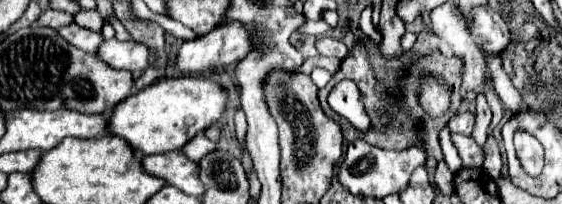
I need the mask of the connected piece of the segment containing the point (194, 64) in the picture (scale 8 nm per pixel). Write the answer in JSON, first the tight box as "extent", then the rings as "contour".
{"extent":[174,23,252,75],"contour":[[[226,23],[216,27],[214,31],[210,31],[208,35],[202,35],[194,41],[186,41],[182,43],[182,47],[176,53],[176,61],[174,67],[182,73],[182,75],[202,75],[208,71],[214,71],[218,67],[228,67],[238,63],[238,59],[244,59],[248,55],[248,51],[252,49],[250,43],[250,33],[242,27],[242,23]]]}

